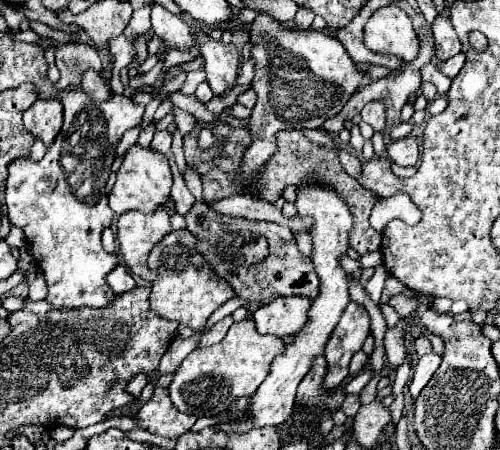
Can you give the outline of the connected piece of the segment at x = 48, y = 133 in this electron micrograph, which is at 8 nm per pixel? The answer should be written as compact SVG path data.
M36 101L24 113L24 127L46 147L52 145L54 137L62 127L62 103L60 101Z

